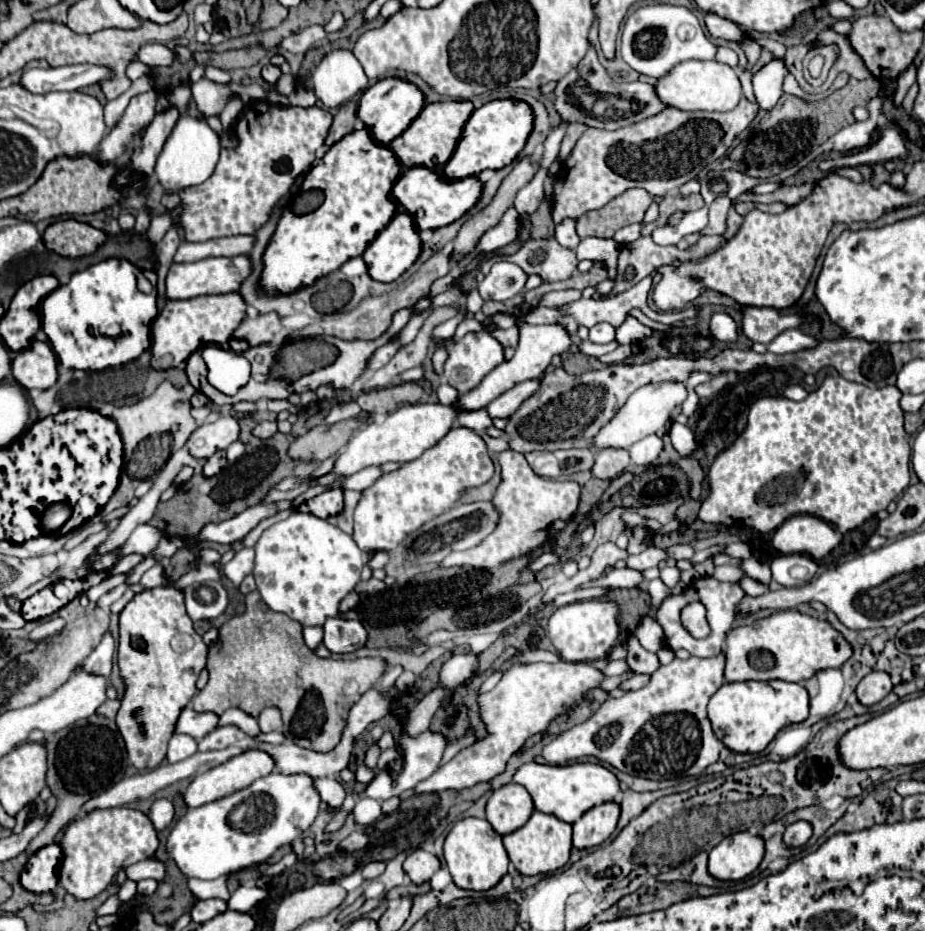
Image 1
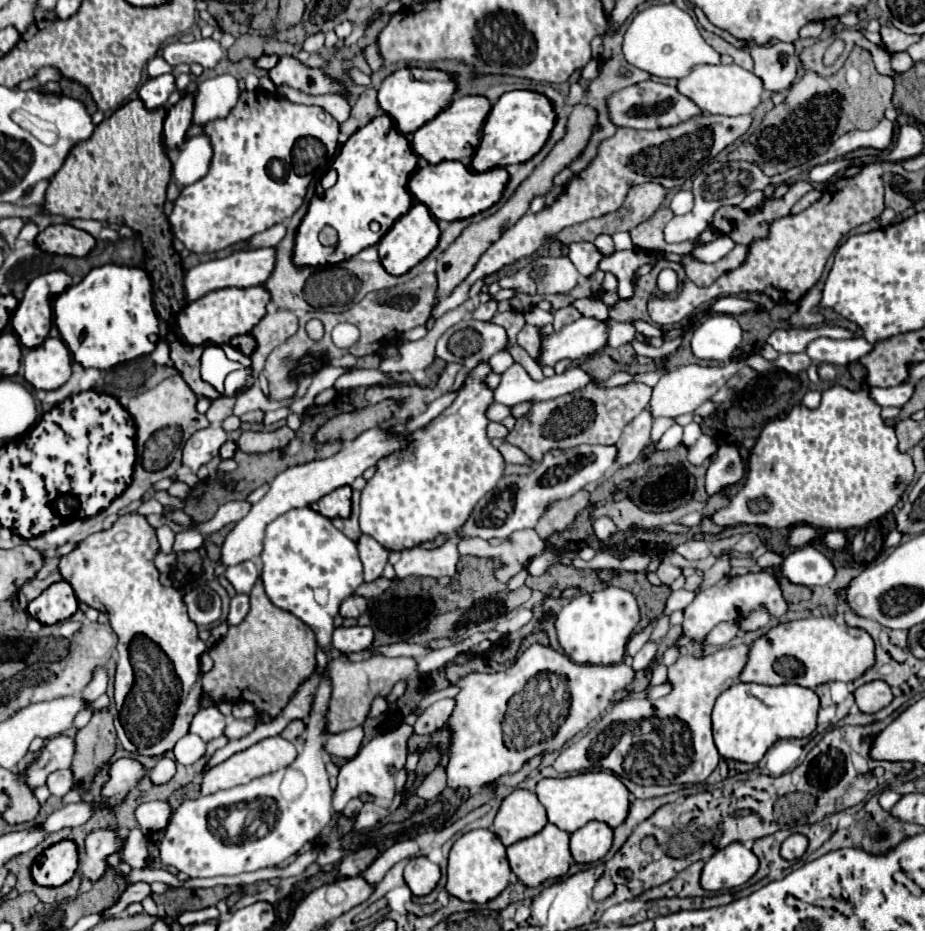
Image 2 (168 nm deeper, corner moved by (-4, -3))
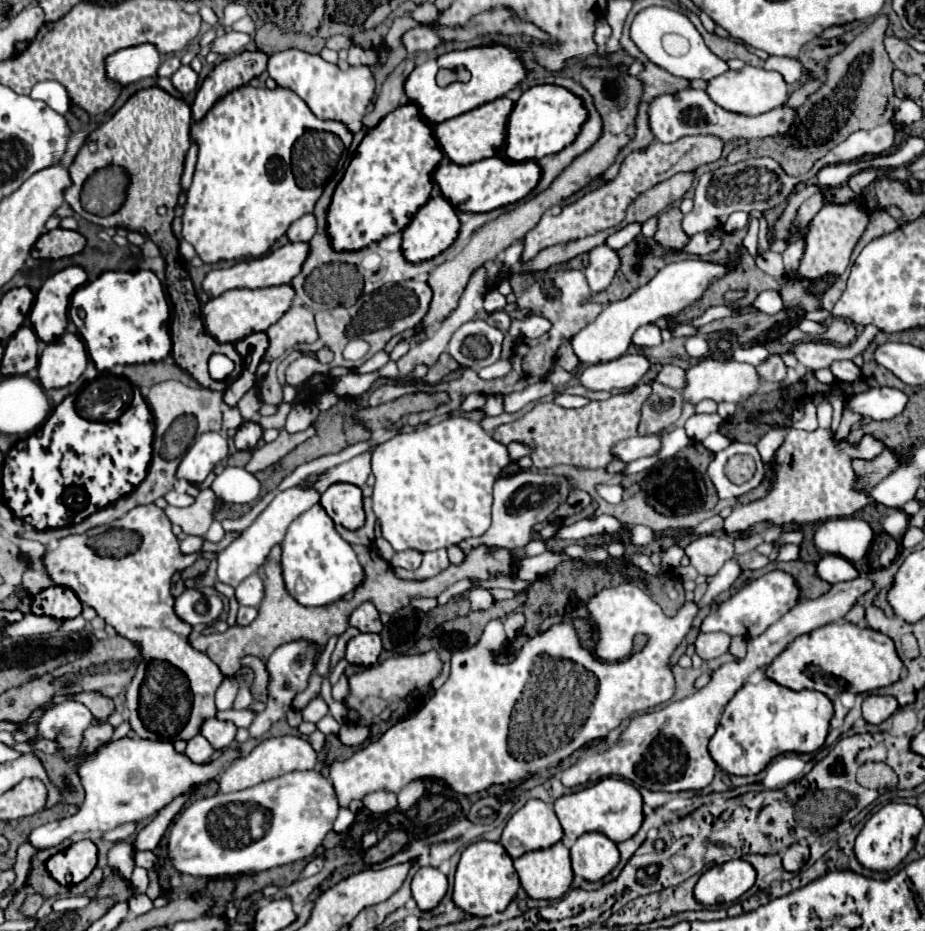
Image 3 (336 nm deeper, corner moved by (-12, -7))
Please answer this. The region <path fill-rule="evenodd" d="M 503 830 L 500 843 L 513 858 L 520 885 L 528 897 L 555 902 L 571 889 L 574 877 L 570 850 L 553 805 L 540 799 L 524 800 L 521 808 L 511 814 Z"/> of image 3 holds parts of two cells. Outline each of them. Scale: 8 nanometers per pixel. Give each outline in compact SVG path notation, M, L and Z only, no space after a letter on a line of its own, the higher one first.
M540 799L524 800L521 808L511 814L503 830L500 843L513 859L564 840L564 829L553 805Z
M564 840L550 848L533 850L513 859L513 866L518 873L521 887L524 888L528 897L535 900L555 902L571 889L574 877L569 846Z

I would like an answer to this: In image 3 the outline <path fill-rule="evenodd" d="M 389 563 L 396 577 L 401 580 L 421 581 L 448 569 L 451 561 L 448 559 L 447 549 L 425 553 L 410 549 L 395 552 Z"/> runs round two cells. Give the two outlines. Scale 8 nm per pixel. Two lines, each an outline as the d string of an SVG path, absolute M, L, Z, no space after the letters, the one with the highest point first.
M410 549L401 552L395 552L392 559L389 560L390 566L395 568L403 568L404 570L416 570L421 566L423 560L423 552Z
M439 549L423 553L422 564L416 570L409 571L403 568L395 568L393 571L396 577L401 578L401 580L421 581L432 578L442 570L448 569L450 563L447 549Z

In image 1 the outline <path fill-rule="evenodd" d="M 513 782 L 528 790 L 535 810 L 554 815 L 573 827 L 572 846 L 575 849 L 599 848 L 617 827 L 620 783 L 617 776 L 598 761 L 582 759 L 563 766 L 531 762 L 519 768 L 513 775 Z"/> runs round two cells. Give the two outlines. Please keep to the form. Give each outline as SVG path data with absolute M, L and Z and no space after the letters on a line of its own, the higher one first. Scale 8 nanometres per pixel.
M580 760L567 765L548 765L531 762L523 765L513 775L513 782L524 786L535 810L547 815L554 815L573 825L586 811L602 805L602 803L619 802L621 800L620 783L617 776L594 760Z
M619 802L602 803L590 809L571 825L573 827L572 846L589 851L604 845L614 833L620 817Z

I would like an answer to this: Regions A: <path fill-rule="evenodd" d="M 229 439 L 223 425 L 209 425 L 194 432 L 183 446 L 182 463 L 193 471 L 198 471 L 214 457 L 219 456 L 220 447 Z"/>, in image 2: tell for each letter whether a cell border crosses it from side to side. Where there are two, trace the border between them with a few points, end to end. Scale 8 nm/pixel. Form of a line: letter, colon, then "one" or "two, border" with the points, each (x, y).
A: one

